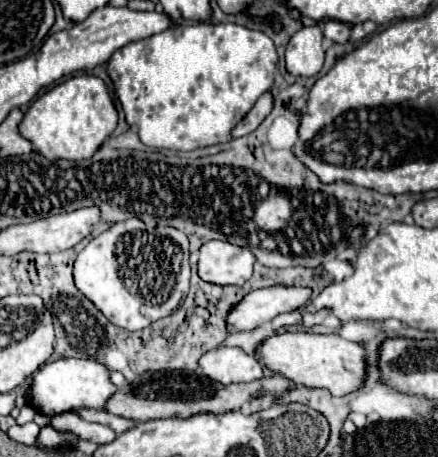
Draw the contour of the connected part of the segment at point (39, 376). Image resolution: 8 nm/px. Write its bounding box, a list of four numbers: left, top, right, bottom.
[31,359,117,417]

